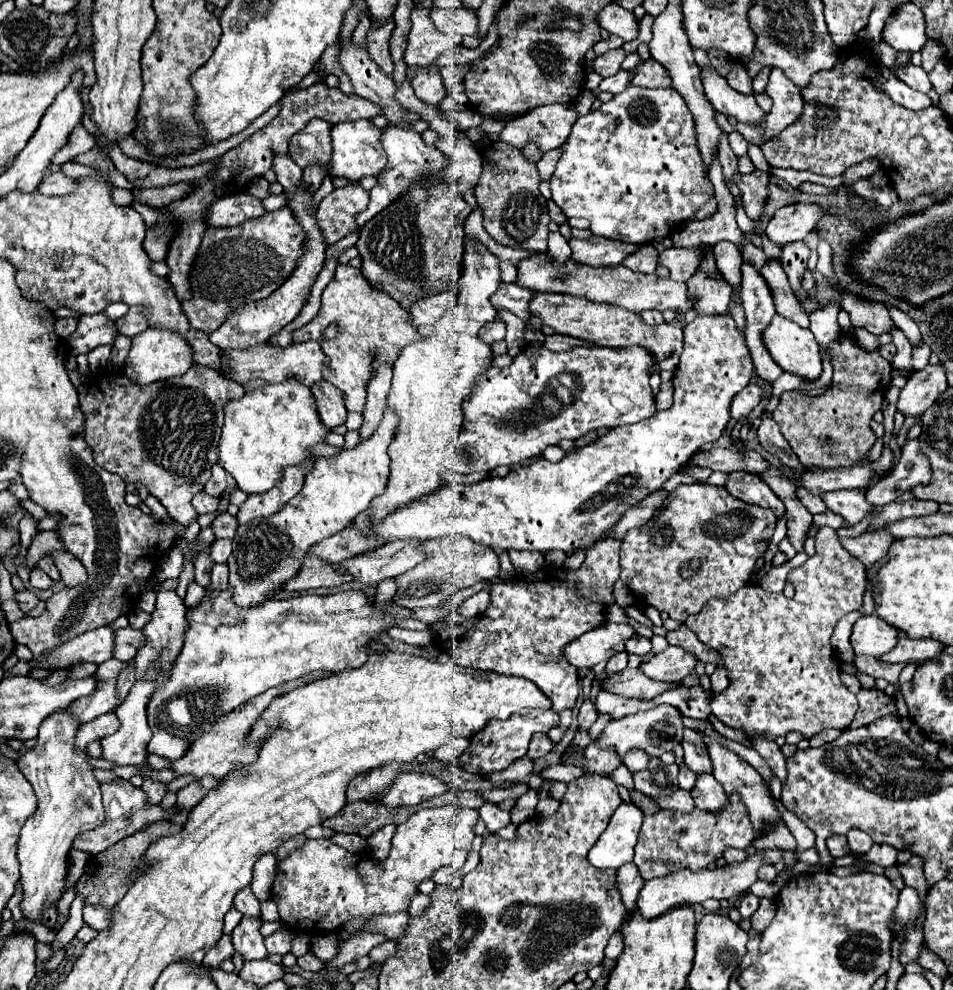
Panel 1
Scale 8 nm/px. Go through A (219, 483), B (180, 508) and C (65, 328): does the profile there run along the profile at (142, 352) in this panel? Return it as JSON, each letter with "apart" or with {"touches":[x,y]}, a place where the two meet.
{"A":"apart","B":{"touches":[155,381]},"C":"apart"}

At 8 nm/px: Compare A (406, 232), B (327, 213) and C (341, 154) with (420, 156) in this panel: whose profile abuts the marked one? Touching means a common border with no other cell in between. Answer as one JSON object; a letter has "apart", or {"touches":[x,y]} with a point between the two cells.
{"A":{"touches":[393,201]},"B":{"touches":[361,210]},"C":{"touches":[384,151]}}

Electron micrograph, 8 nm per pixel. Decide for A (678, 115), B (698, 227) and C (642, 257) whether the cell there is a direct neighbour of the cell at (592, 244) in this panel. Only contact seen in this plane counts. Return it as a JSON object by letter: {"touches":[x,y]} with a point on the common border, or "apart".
{"A":{"touches":[614,239]},"B":"apart","C":{"touches":[630,254]}}

